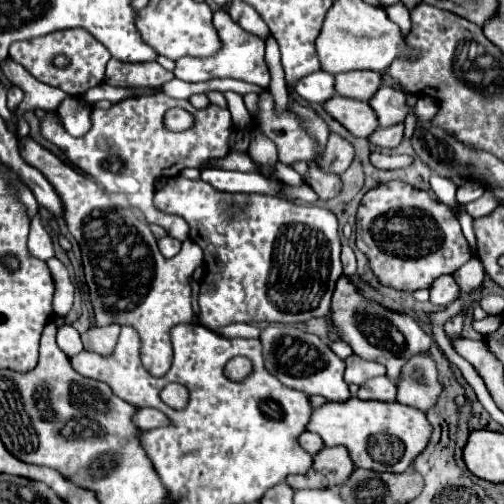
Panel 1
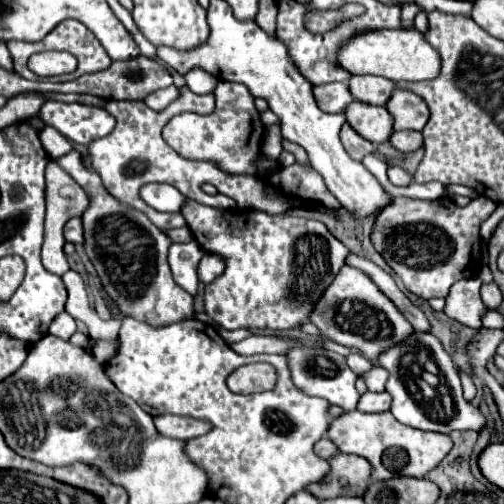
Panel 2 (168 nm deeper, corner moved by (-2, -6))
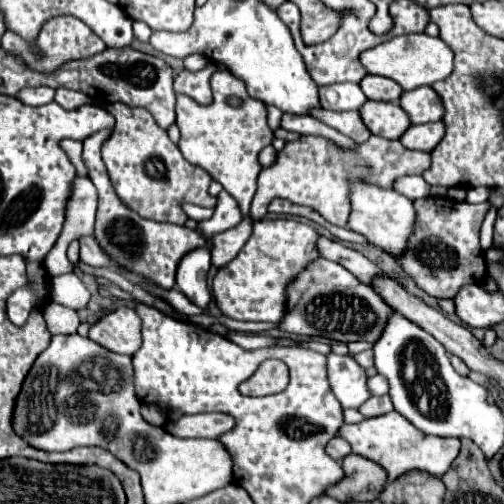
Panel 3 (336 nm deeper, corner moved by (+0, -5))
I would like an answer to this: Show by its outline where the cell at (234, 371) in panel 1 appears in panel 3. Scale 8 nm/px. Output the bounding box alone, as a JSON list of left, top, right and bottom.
[240,360,288,396]

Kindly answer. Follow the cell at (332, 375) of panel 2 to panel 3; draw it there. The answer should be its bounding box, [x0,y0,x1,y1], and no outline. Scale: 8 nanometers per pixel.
[326,356,370,408]

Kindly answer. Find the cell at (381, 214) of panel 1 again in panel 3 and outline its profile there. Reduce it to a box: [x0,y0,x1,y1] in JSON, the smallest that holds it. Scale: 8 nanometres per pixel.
[394,198,490,298]

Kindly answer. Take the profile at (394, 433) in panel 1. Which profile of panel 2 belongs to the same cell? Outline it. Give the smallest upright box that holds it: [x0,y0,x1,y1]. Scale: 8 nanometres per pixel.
[328,413,452,481]

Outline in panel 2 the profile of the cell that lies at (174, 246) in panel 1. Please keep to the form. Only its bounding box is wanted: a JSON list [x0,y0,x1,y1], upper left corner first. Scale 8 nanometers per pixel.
[168,241,206,295]

